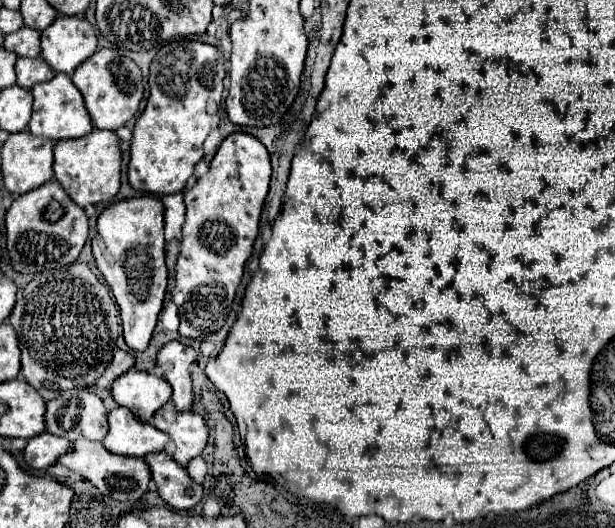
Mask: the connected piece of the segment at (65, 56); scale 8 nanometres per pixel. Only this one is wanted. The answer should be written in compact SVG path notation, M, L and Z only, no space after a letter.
M58 17L42 31L42 59L54 71L72 75L96 47L96 29L84 17Z

